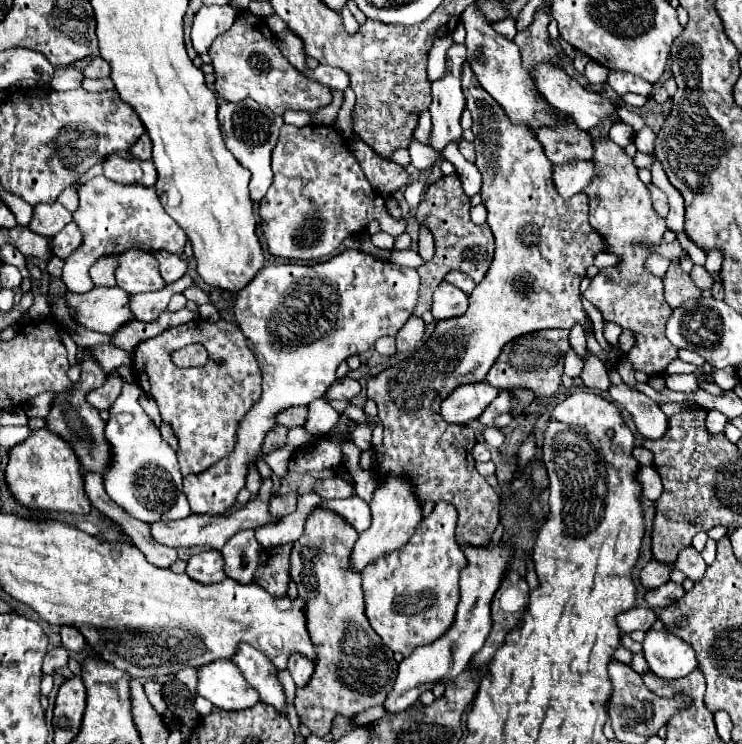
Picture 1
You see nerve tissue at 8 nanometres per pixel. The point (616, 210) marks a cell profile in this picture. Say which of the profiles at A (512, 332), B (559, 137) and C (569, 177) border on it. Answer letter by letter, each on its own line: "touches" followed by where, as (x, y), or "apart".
A: touches (590, 222)
B: touches (592, 149)
C: touches (592, 176)

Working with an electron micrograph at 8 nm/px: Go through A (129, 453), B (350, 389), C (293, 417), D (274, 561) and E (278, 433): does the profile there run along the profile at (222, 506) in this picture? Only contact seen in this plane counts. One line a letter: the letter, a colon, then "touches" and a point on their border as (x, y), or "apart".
A: touches (184, 496)
B: touches (329, 387)
C: touches (287, 409)
D: apart
E: touches (264, 440)

